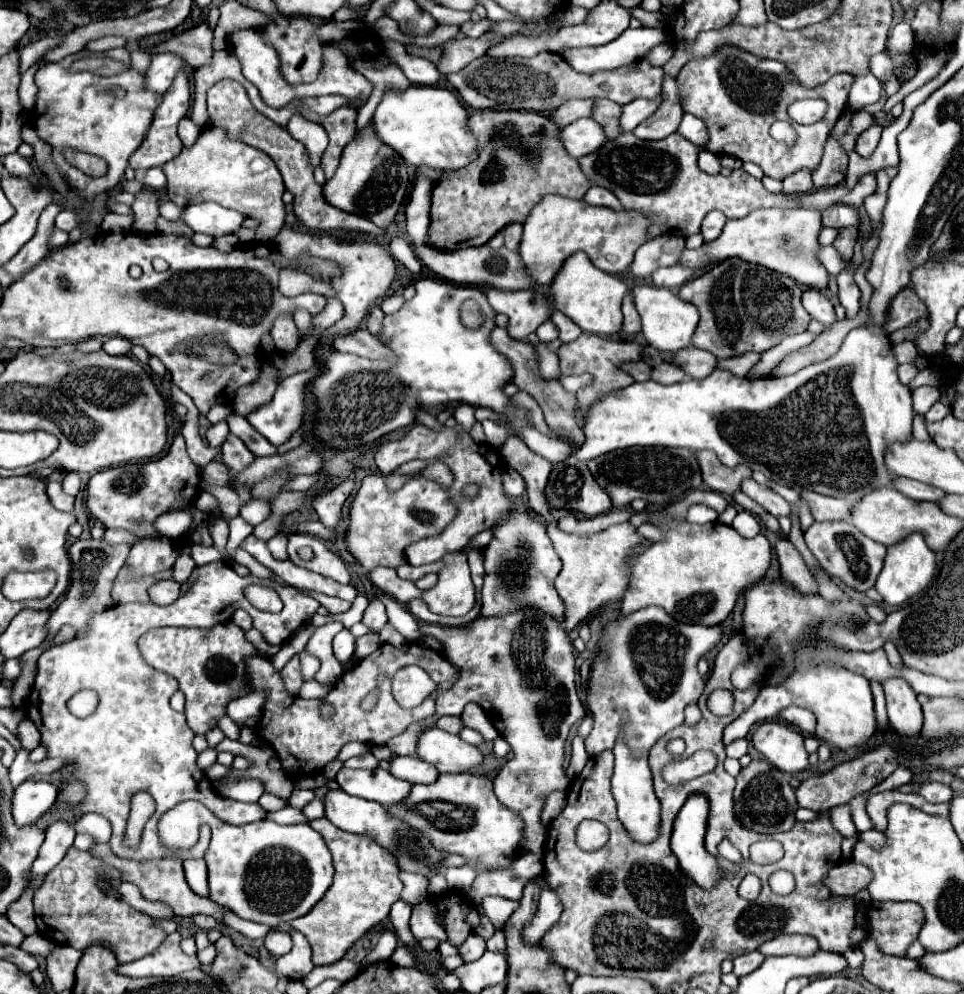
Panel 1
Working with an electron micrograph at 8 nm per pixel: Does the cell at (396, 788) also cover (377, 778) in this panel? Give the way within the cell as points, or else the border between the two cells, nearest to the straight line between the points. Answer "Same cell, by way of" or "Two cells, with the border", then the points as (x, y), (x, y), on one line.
Same cell, by way of (387, 780)

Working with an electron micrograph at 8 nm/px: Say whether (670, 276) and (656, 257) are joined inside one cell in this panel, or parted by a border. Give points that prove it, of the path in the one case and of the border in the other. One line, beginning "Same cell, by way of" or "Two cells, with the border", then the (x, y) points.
Two cells, with the border (649, 280), (650, 276), (657, 269), (672, 267), (673, 265), (678, 264)

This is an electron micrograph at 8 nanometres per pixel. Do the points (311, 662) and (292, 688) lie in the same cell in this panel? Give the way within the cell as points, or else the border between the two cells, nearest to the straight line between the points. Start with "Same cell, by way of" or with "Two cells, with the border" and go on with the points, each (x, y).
Two cells, with the border (300, 654), (300, 662), (302, 665), (302, 674), (304, 682)

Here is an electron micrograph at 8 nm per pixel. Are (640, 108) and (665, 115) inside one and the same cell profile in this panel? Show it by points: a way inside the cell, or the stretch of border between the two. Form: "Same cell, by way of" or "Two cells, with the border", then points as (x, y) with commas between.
Two cells, with the border (632, 132), (645, 119), (648, 119), (651, 115), (654, 115), (655, 111), (659, 109), (664, 99), (664, 96), (662, 96), (662, 94)

